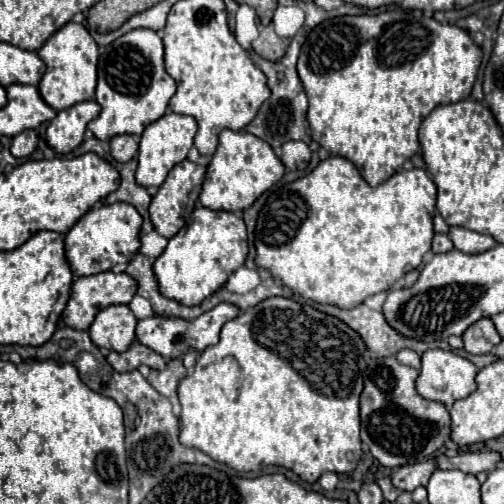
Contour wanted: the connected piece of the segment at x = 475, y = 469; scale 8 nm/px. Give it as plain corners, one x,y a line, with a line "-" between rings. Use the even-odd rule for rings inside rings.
482,450
482,452
466,452
458,454
454,458
448,456
438,456
438,468
442,470
462,470
468,474
478,474
478,472
492,472
500,464
502,456
492,450

